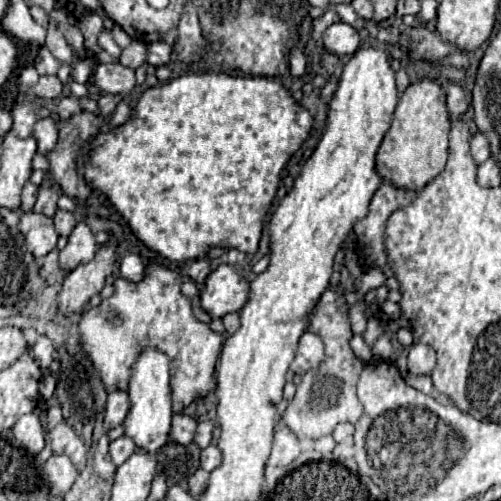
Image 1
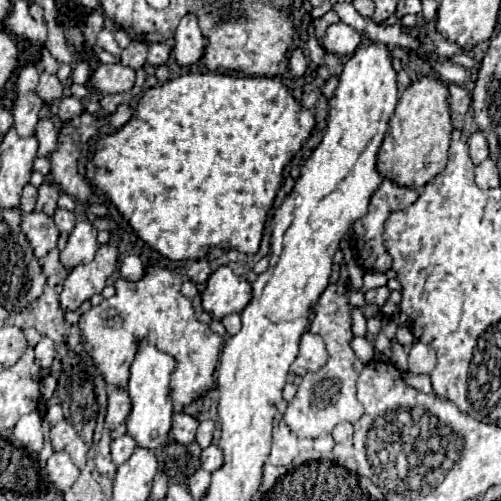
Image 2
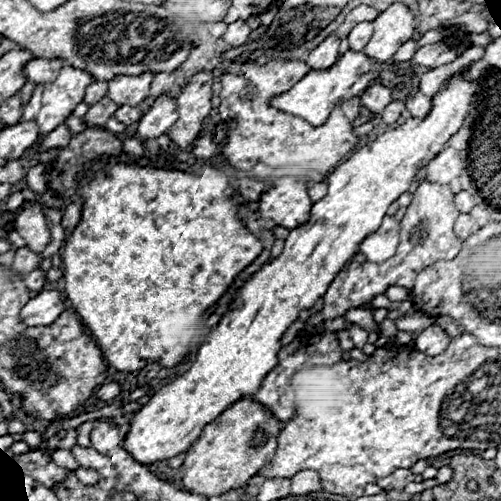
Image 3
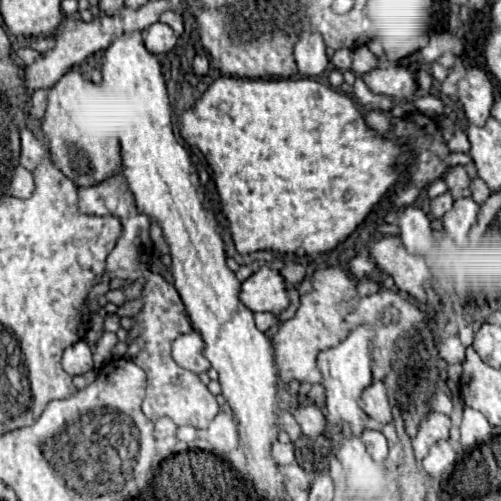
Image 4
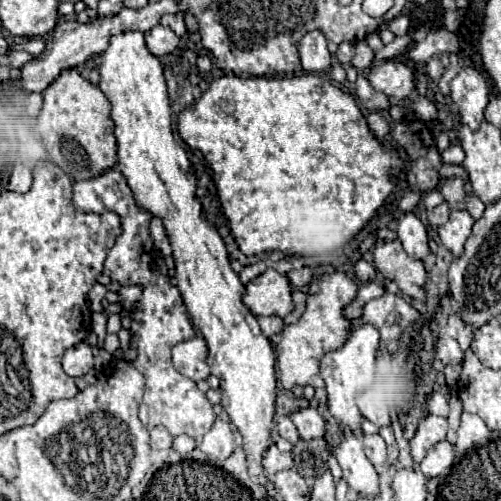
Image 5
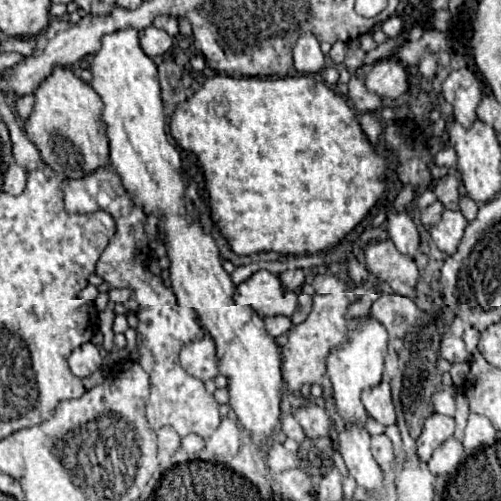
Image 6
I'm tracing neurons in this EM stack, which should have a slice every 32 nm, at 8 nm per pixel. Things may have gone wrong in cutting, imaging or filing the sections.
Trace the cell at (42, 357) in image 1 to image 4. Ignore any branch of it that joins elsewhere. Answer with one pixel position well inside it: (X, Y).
(452, 350)

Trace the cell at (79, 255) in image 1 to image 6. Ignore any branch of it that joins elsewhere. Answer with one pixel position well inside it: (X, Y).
(402, 230)

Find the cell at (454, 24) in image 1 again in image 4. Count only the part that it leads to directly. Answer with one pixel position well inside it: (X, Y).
(31, 4)

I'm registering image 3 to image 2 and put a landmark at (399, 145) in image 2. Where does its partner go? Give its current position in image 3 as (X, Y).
(233, 425)

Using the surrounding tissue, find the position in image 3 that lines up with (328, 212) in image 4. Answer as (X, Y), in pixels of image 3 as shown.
(170, 203)

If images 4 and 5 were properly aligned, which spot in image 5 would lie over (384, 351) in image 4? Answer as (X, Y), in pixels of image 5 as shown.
(386, 354)

